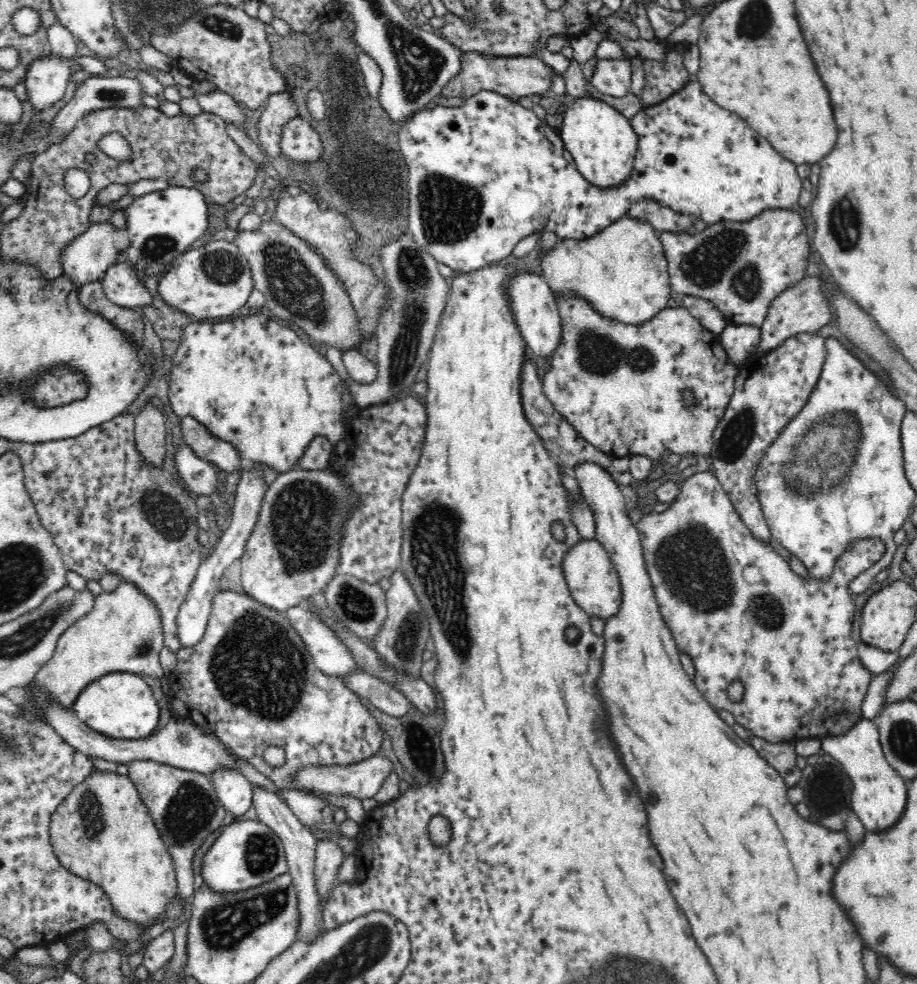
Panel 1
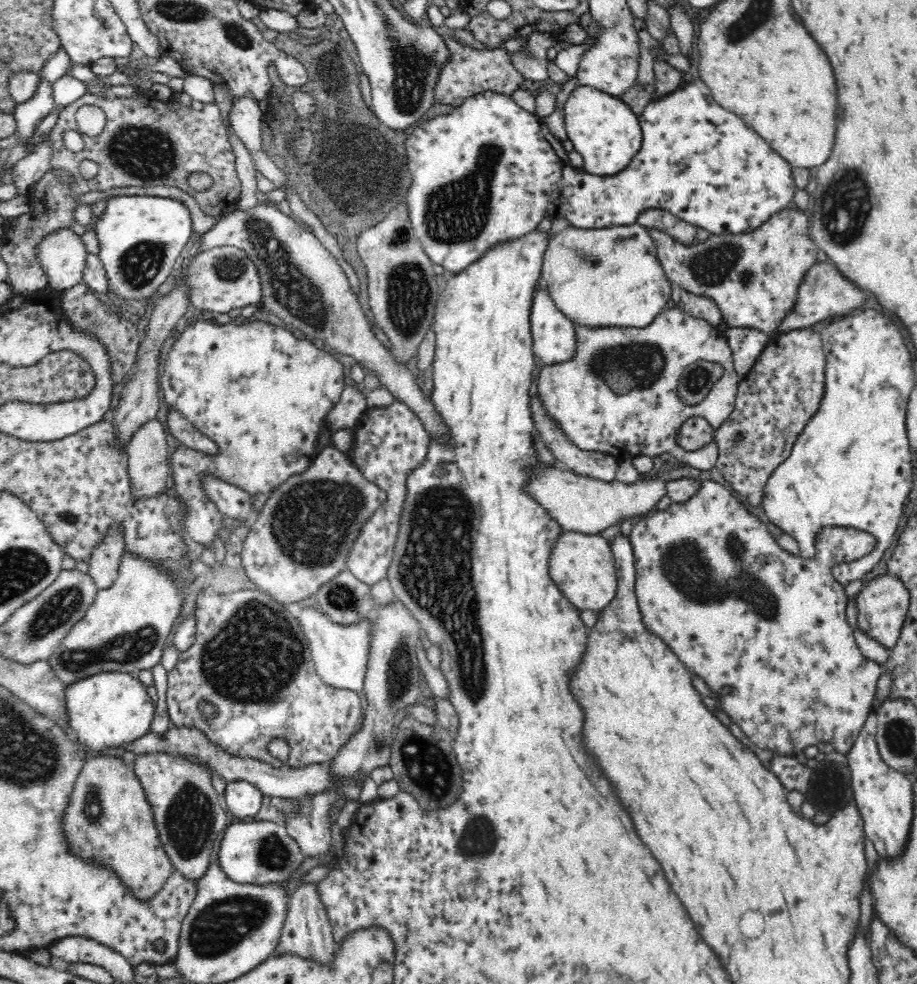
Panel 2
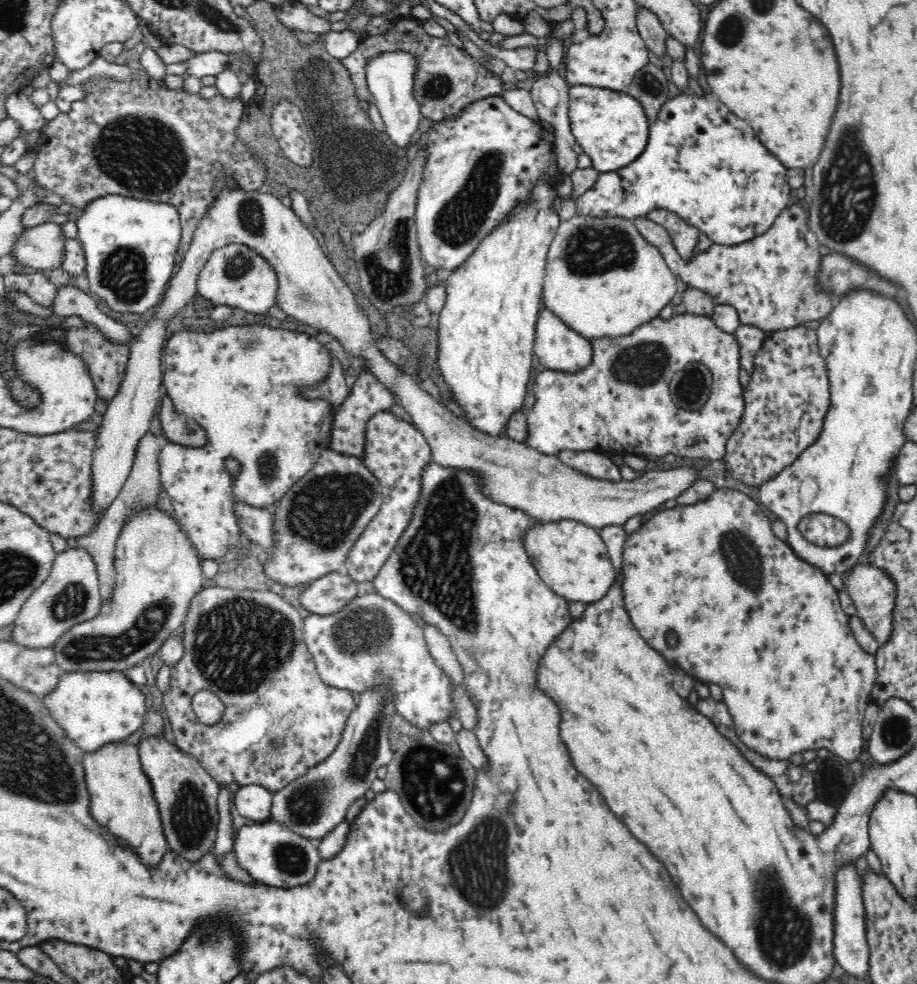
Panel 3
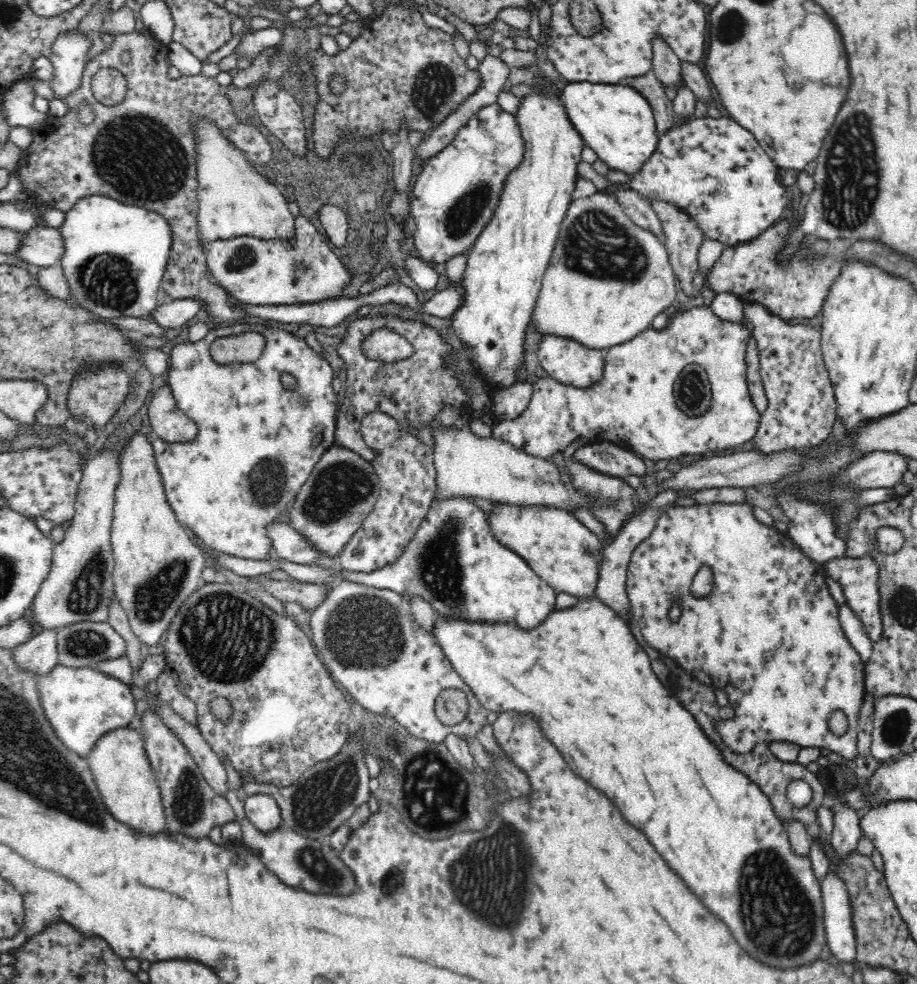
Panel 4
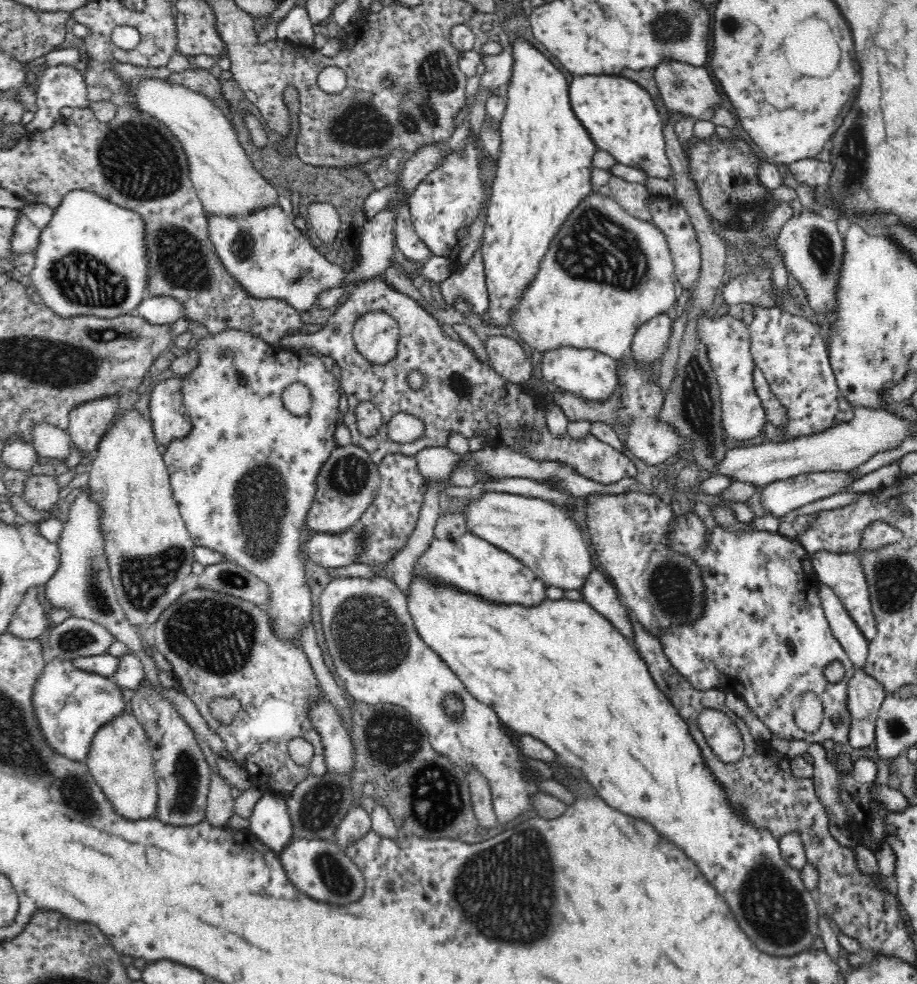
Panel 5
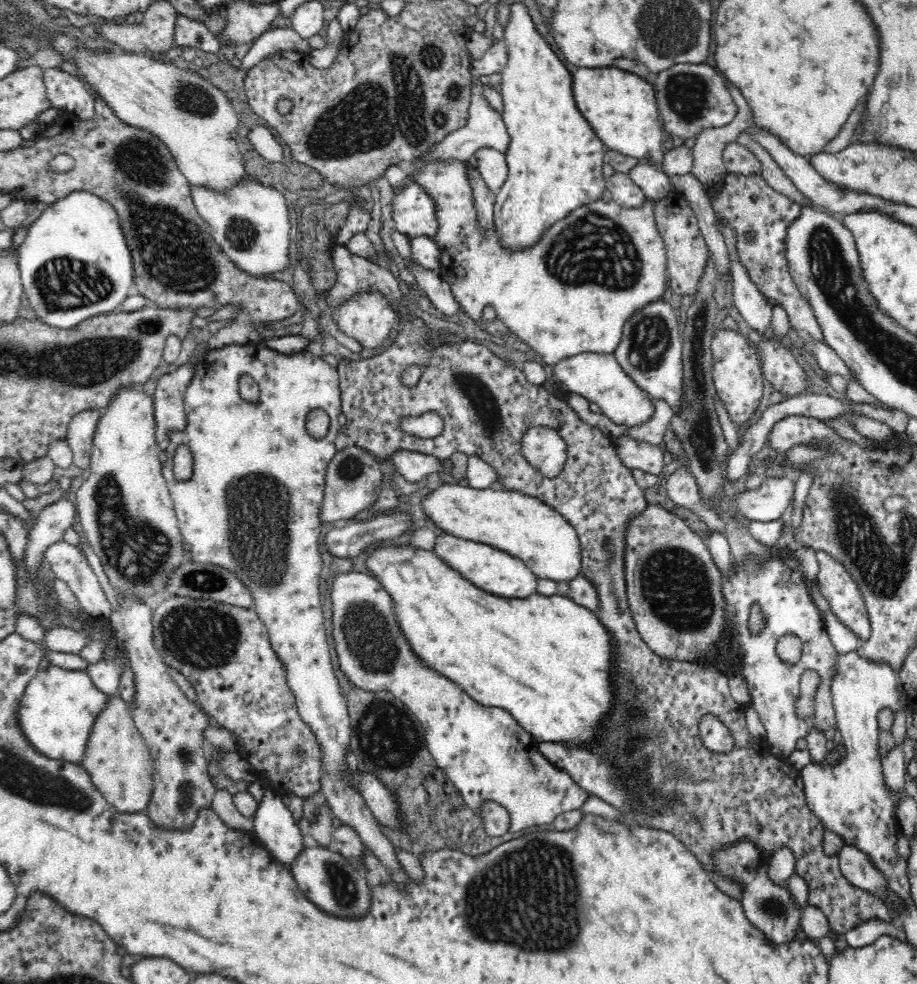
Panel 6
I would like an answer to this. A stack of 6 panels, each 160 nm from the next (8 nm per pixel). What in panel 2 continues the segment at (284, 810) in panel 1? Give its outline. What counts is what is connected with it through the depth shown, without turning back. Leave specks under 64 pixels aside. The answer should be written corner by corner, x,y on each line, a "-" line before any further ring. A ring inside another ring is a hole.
304,884
291,895
290,908
287,910
280,940
276,944
276,950
271,957
292,954
305,960
314,960
320,965
333,967
336,962
337,945
333,939
333,932
326,909
320,901
320,895
316,891
316,885

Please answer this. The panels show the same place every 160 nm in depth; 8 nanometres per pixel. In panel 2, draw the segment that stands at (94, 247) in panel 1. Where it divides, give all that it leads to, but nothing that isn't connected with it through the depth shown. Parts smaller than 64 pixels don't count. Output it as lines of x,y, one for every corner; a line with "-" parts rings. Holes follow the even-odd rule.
70,228
48,232
36,251
36,259
48,276
48,286
62,292
82,283
86,252
86,246

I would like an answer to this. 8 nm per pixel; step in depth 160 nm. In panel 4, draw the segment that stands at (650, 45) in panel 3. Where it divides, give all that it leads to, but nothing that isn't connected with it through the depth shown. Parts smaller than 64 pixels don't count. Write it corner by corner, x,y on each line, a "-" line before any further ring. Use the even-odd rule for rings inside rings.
656,37
653,40
652,71
664,87
675,88
676,92
687,87
682,74
681,60
674,54
670,45
664,39

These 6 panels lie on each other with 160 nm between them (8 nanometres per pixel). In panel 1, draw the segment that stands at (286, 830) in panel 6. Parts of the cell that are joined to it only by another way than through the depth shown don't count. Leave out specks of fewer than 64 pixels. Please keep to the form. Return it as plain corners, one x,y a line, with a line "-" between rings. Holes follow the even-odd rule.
218,769
210,775
219,801
230,817
242,816
253,805
253,786
240,771

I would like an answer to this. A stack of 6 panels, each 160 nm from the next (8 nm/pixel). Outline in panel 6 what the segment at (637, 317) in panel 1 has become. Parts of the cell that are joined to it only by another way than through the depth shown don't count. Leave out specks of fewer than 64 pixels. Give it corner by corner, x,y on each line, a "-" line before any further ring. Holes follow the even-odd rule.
432,158
426,160
424,164
420,164
418,168
410,174
411,182
422,187
430,199
433,200
437,207
437,224
438,229
435,236
431,239
440,249
442,274
441,276
449,282
452,294
457,298
461,310
466,313
473,320
480,320
483,316
485,306
492,306
497,312
498,318
502,320
504,326
508,326
513,334
516,334
523,343
529,346
529,349
536,350
538,359
550,366
557,365
562,359
587,353
595,352
598,354
610,354
616,350
618,344
621,342
622,326
626,322
626,318
630,318
638,308
642,308
648,302
654,302
658,298
662,298
664,290
666,290
667,280
667,261
666,261
666,247
658,228
656,226
656,201
647,197
643,206
636,208
620,207
616,202
592,202
588,205
583,205
559,222
556,222
543,236
539,242
536,242
528,249
508,249
502,245
498,229
494,223
491,226
484,226
478,221
478,211
476,211
475,198
473,197
473,188
471,187
468,178
467,162
462,162
457,158

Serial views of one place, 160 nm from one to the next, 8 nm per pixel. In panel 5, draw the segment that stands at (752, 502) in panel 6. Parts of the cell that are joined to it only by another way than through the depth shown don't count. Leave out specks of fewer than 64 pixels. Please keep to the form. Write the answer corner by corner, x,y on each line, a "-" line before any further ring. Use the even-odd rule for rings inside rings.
847,471
817,472
792,476
791,478
764,484
764,486
760,487
759,505
763,510
768,512
768,516
774,516
779,519
777,532
780,535
793,539
798,533
793,529
791,522
787,522
784,519
786,514
796,508
800,508
800,506
804,506
804,504
810,504
810,502
814,502
818,498
832,496
832,494
840,492
844,486
848,486
850,482
854,482
854,478
850,478

